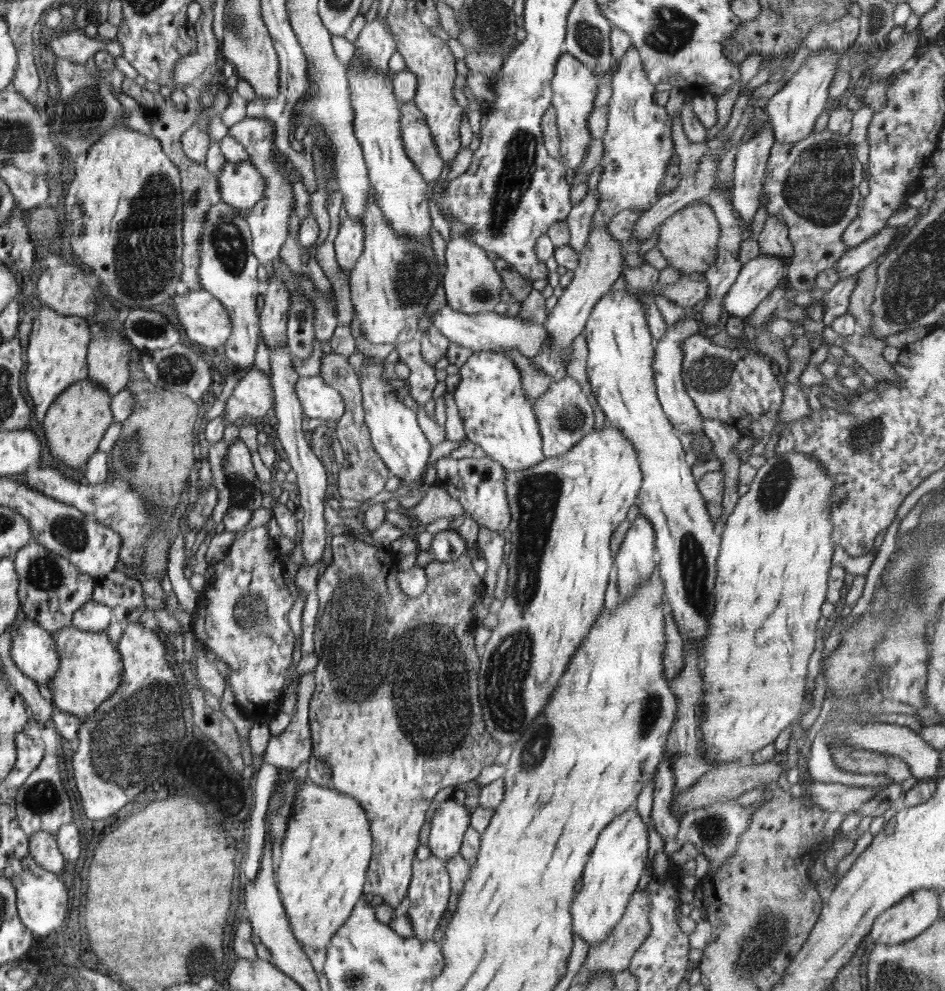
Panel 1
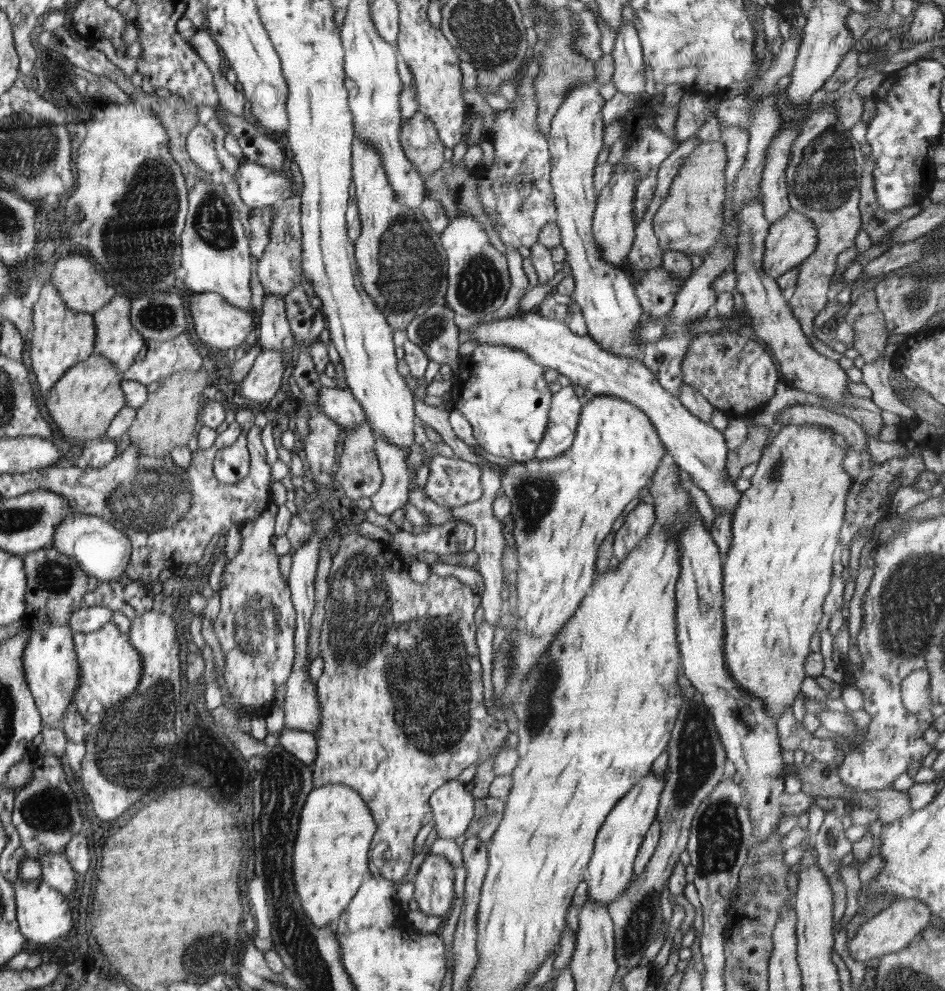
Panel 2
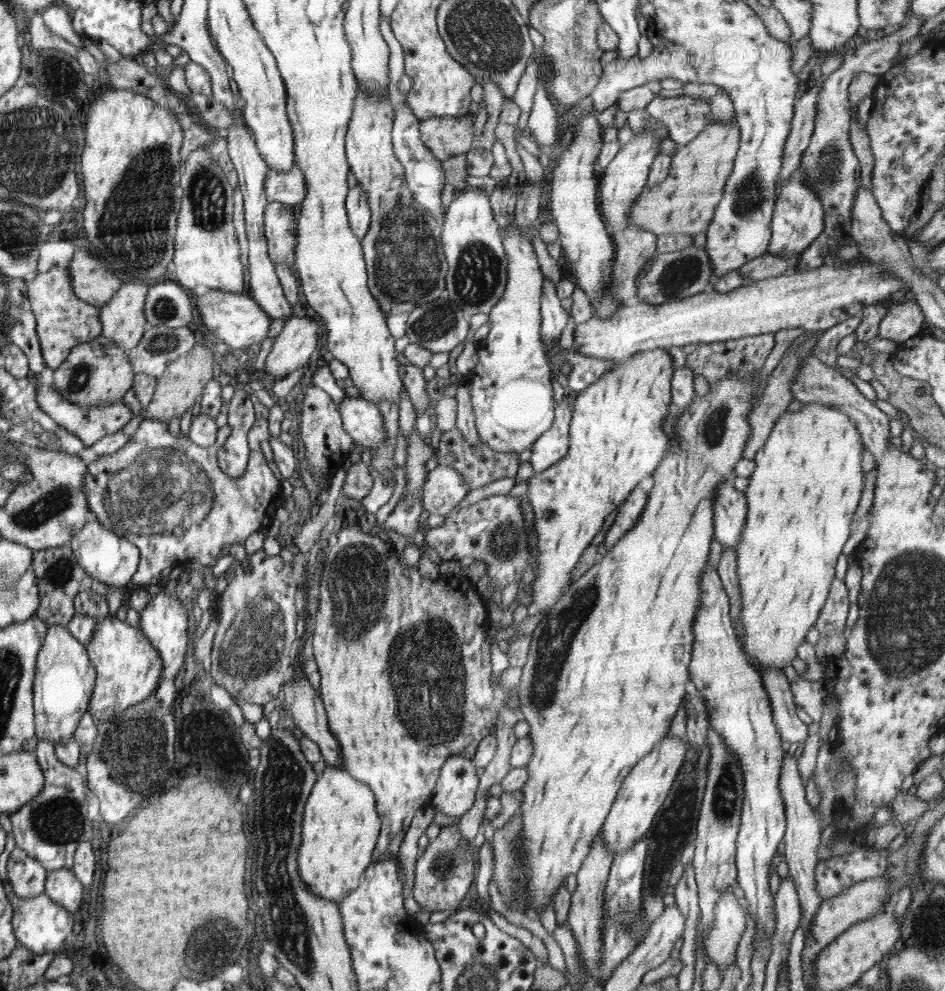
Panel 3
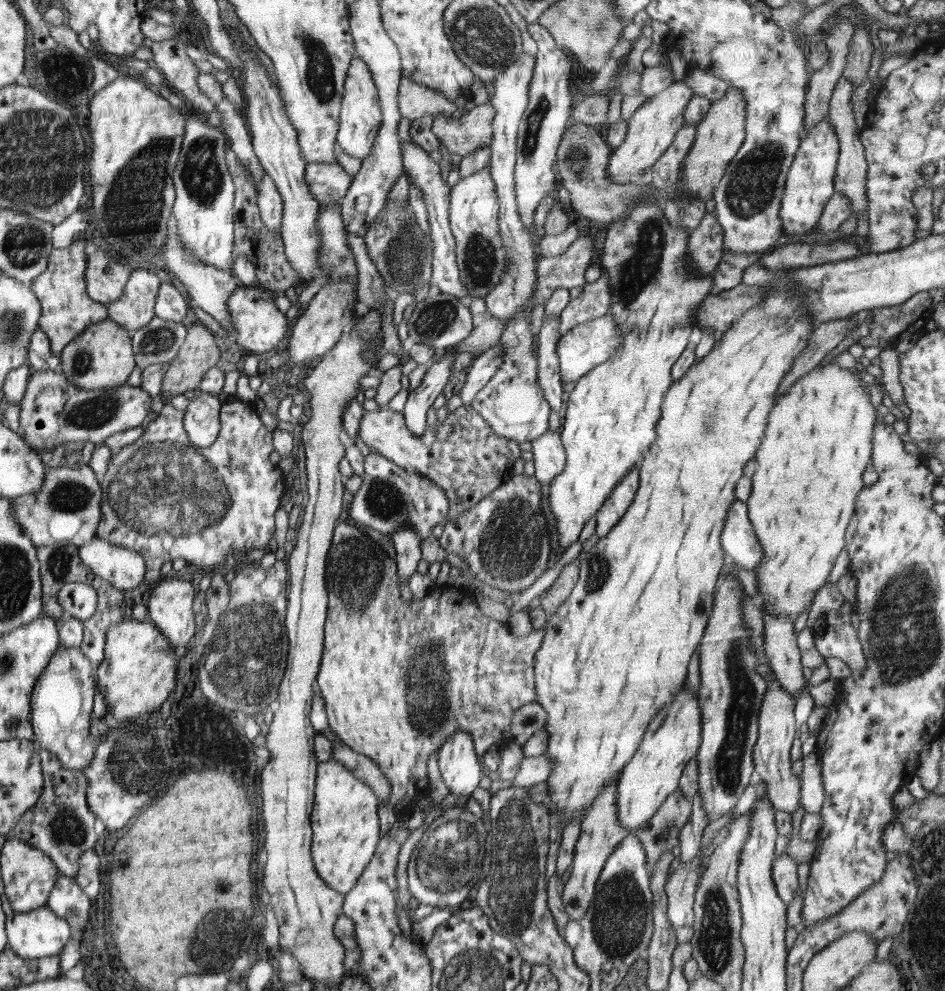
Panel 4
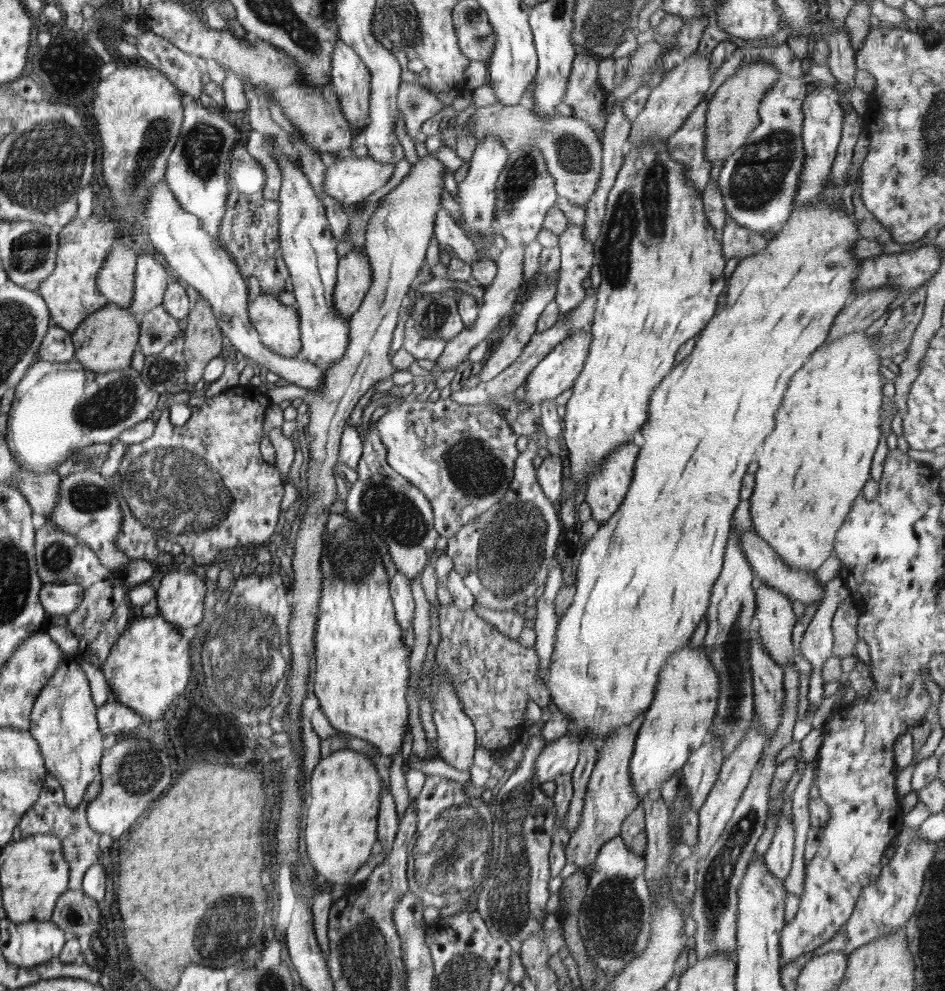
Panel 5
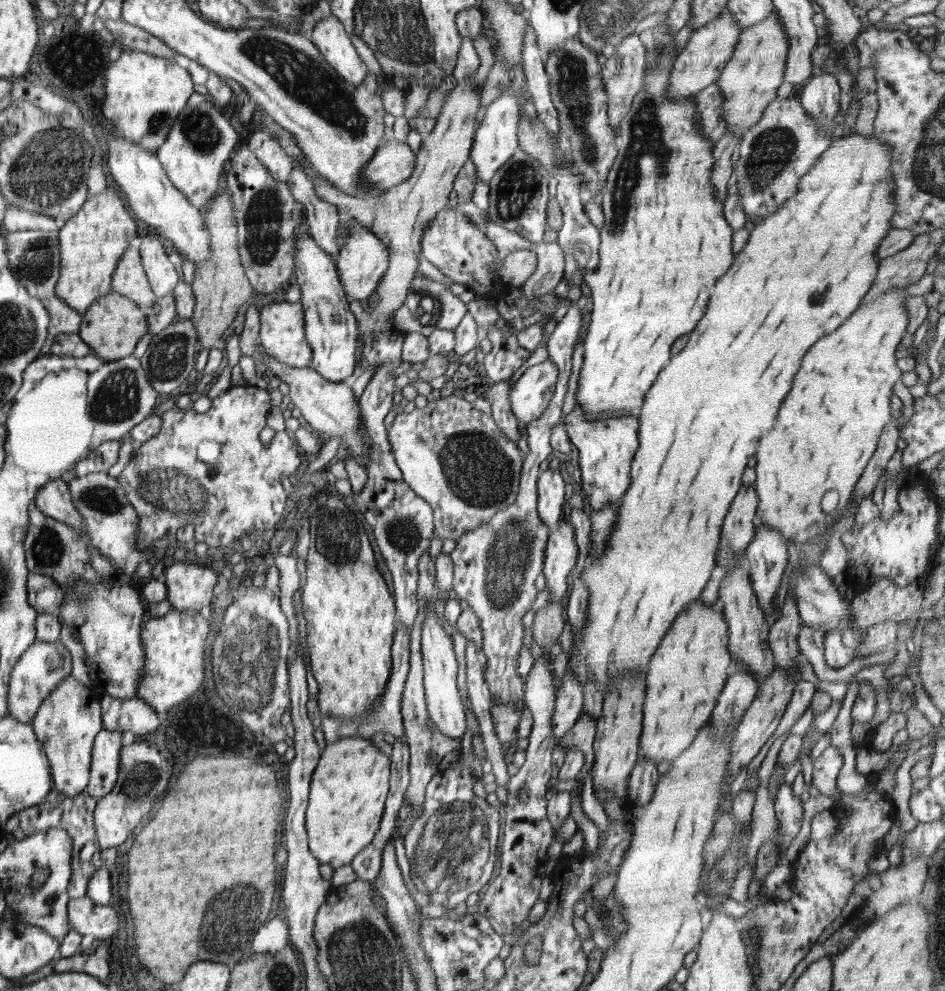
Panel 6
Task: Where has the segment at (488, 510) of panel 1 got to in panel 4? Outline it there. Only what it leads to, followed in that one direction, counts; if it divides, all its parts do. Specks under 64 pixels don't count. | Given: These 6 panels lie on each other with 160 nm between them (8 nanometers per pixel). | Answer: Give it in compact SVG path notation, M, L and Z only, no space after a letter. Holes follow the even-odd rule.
M380 453L365 456L363 481L355 492L350 506L352 521L365 524L392 538L403 524L411 524L421 540L430 536L432 529L442 522L450 510L443 488L416 472L400 468Z

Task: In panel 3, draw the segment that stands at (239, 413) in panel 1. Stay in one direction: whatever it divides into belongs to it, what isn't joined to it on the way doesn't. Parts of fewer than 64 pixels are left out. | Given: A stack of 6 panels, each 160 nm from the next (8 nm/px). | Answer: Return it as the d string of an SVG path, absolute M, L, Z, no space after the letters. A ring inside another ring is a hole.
M311 317L288 319L266 357L264 372L282 380L306 365L318 346L322 324L322 319Z

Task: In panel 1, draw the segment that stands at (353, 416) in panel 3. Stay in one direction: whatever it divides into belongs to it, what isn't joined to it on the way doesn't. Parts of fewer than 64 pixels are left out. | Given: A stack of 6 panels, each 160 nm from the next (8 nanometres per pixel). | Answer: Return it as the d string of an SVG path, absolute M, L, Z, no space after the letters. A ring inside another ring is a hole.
M320 376L298 378L294 392L307 417L327 421L338 420L344 415L345 406L341 395L325 384Z

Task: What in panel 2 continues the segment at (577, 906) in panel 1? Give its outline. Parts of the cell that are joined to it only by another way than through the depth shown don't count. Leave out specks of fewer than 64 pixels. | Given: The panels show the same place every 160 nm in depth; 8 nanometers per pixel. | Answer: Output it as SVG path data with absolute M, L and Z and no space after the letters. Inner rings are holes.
M648 771L648 774L620 798L608 813L598 831L598 836L596 836L592 859L586 869L588 902L609 908L609 904L612 904L626 890L626 886L634 874L632 868L634 868L640 845L642 845L651 824L657 818L657 808L665 785L664 780L665 777L663 779L653 771Z

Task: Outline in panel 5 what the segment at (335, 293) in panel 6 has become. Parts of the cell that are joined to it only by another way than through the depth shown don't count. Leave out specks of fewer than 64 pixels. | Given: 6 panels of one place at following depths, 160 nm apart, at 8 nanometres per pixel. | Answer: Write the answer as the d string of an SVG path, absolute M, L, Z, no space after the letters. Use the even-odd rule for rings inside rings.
M266 136L265 145L269 151L277 158L277 163L282 172L282 184L277 198L279 202L279 241L282 249L283 259L289 270L292 282L292 291L295 294L296 302L294 306L299 308L301 328L303 333L303 350L300 351L299 358L305 359L320 371L328 371L332 363L340 361L348 346L349 320L337 313L333 301L334 287L337 279L337 266L339 258L336 253L337 240L331 233L328 219L325 215L323 202L313 191L308 177L304 175L302 166L295 166L279 148L273 144L273 138Z

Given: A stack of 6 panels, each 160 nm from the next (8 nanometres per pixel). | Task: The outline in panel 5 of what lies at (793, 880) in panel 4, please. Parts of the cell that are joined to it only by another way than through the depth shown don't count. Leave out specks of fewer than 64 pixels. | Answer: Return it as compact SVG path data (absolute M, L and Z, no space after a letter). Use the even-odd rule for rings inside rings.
M780 814L772 842L764 855L768 871L780 882L784 882L792 868L794 841L792 817L787 818Z

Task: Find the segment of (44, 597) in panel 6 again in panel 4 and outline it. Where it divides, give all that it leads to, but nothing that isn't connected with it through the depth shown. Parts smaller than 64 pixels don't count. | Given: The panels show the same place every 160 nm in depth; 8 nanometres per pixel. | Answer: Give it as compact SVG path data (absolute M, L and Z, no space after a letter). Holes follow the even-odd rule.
M66 583L57 592L57 602L67 617L85 621L96 610L97 592L89 583Z

